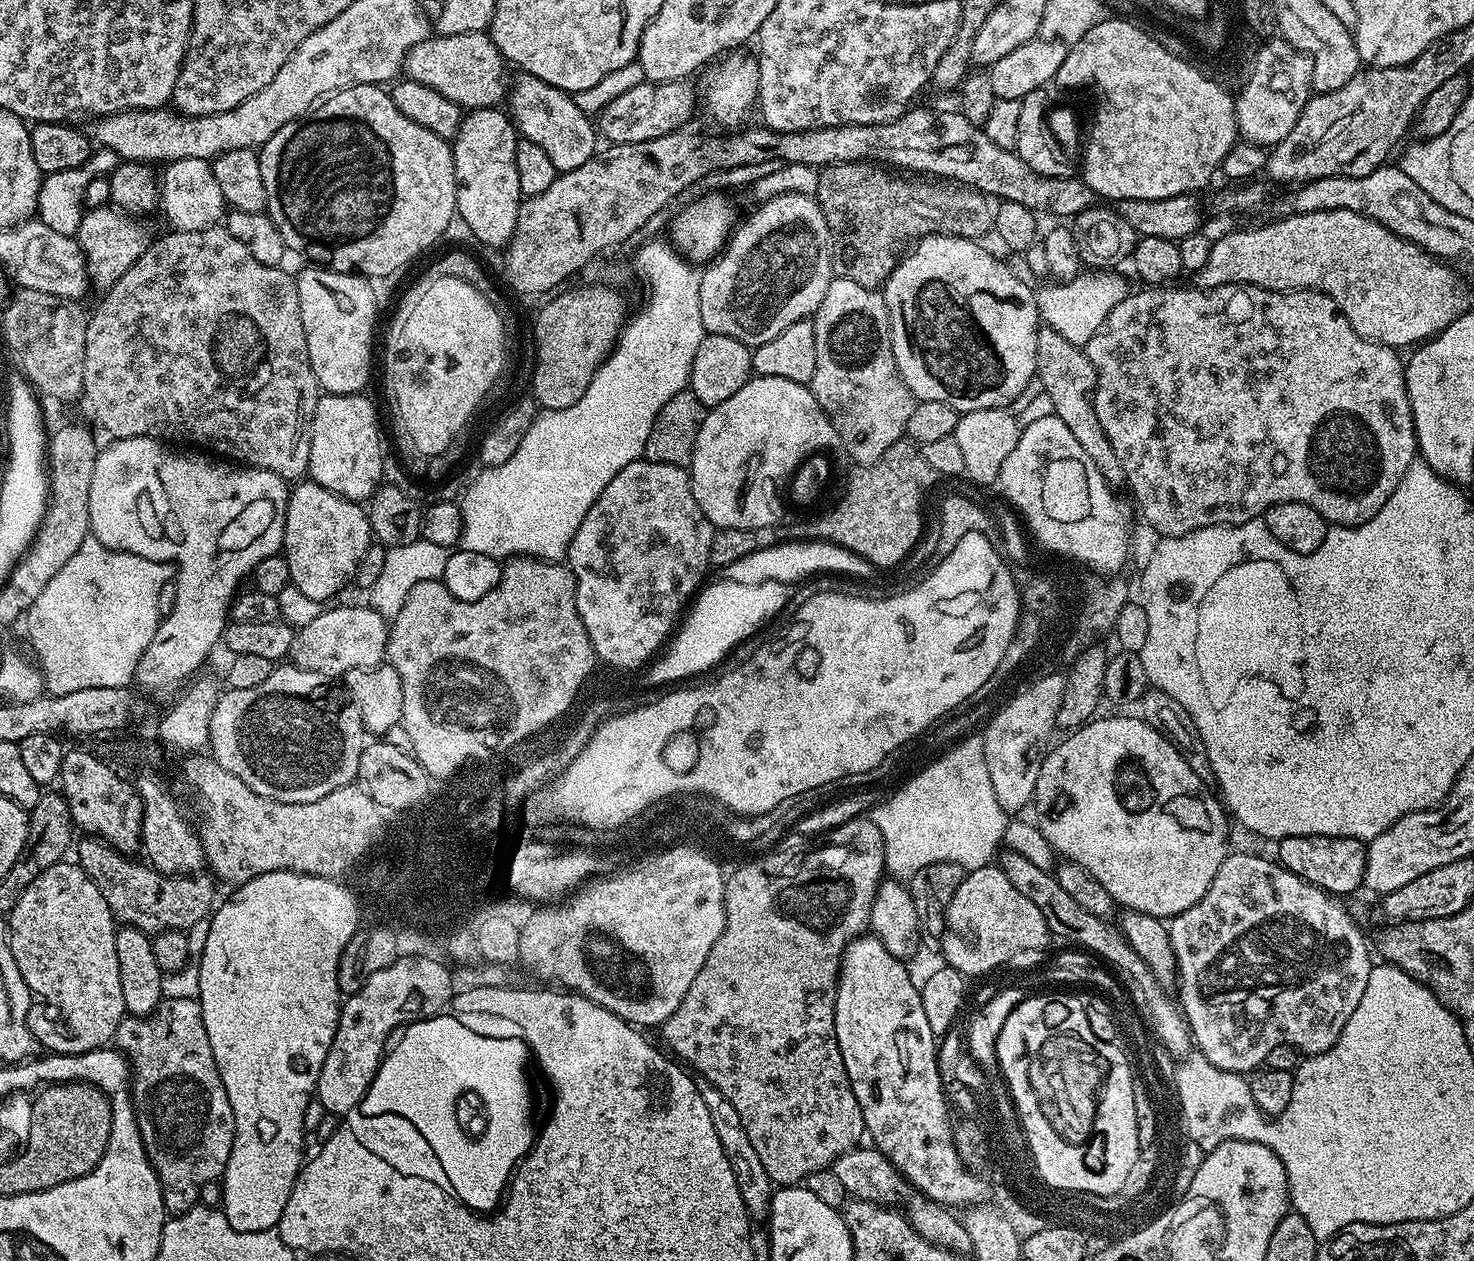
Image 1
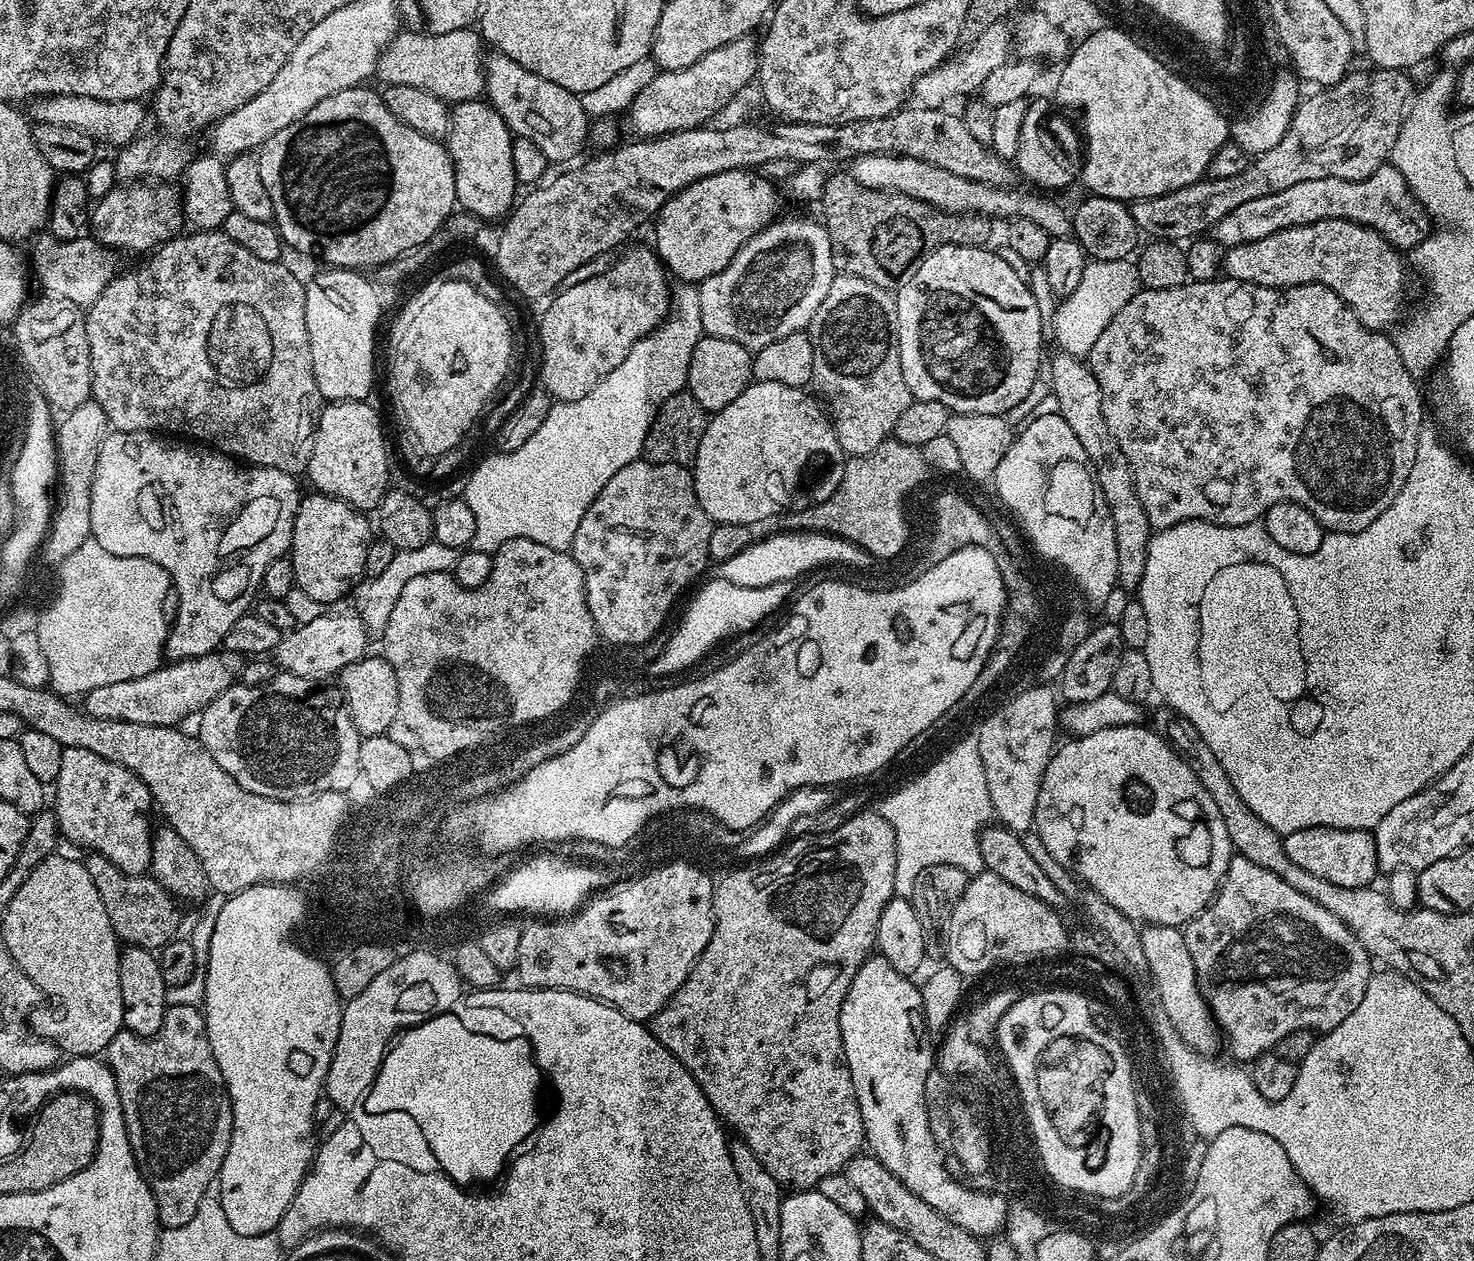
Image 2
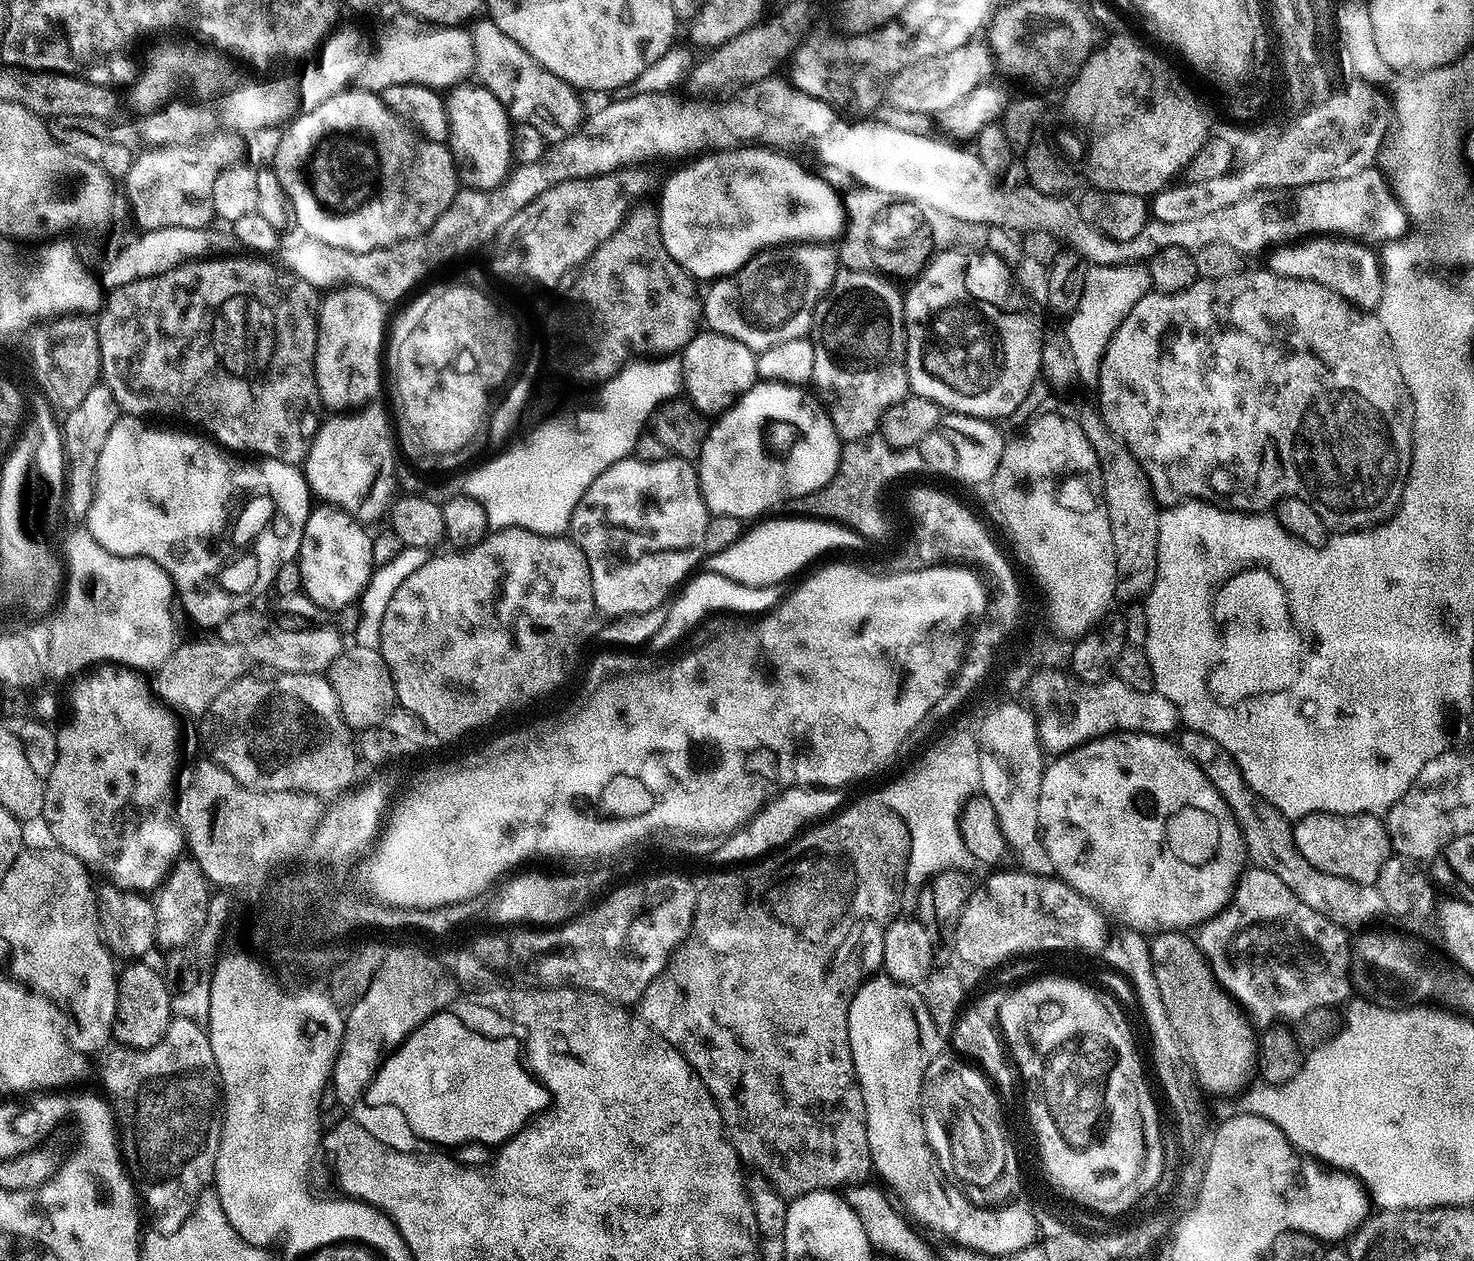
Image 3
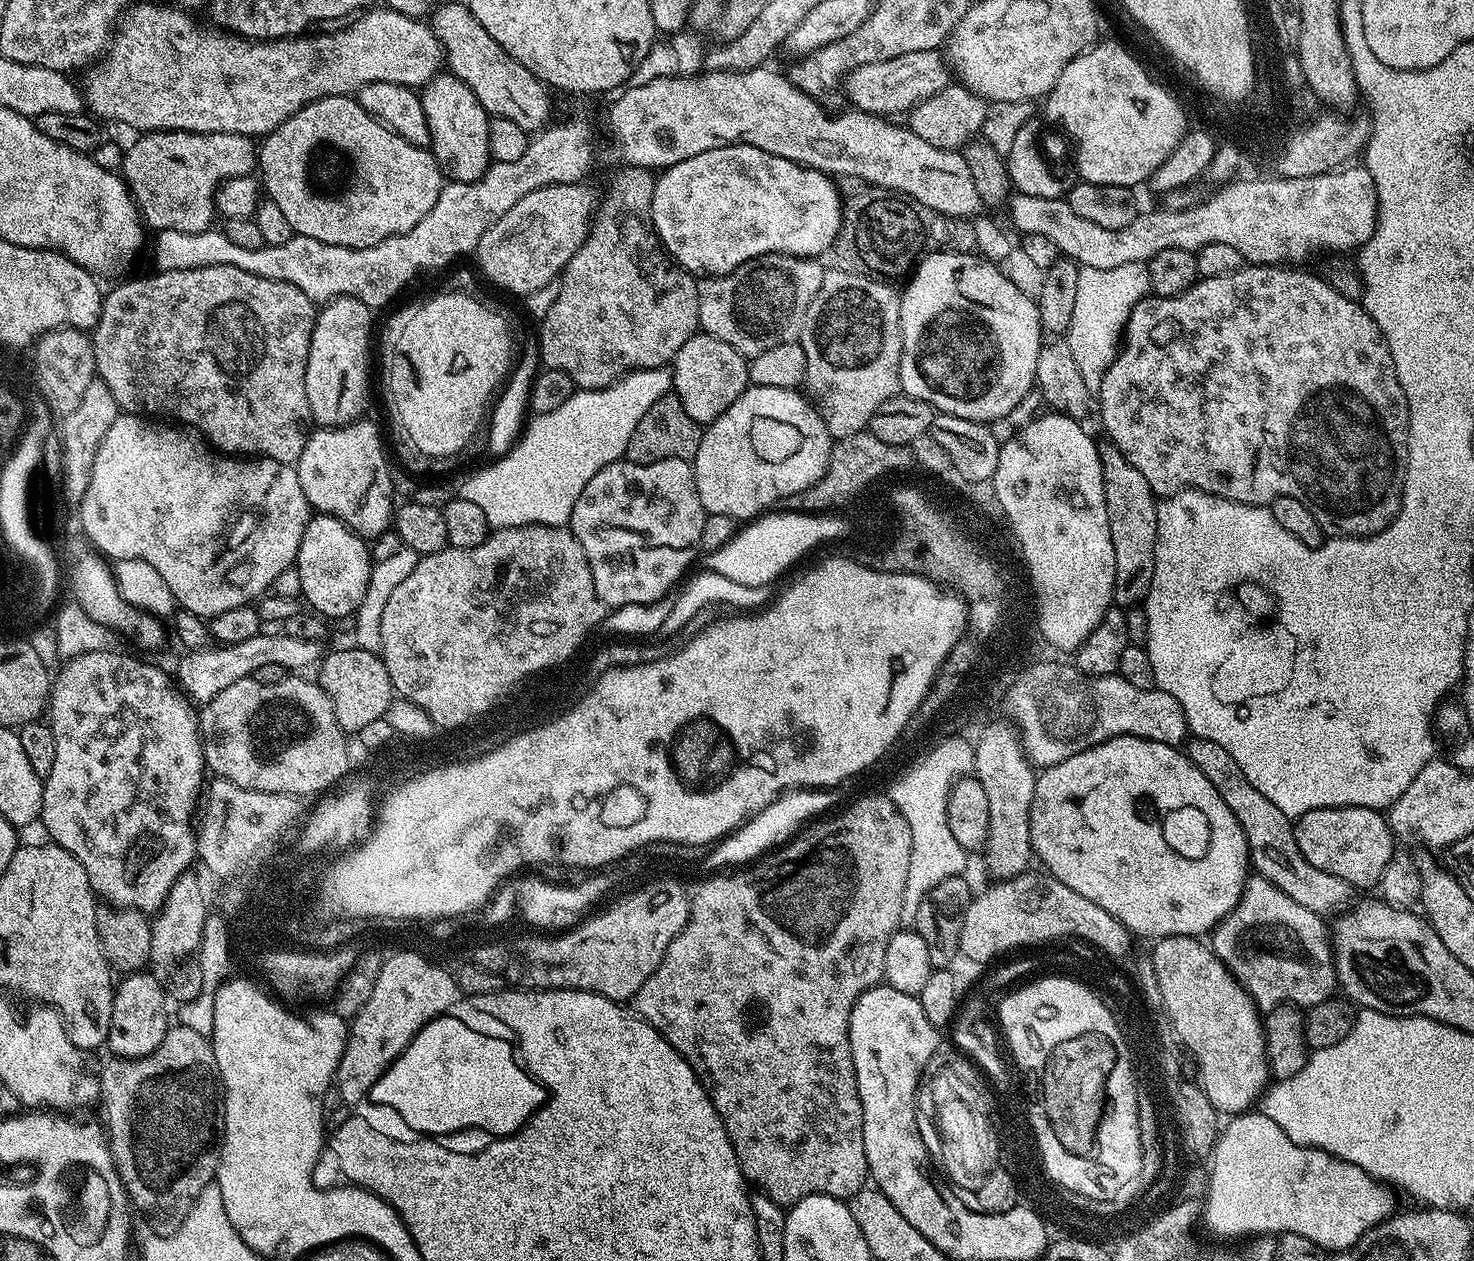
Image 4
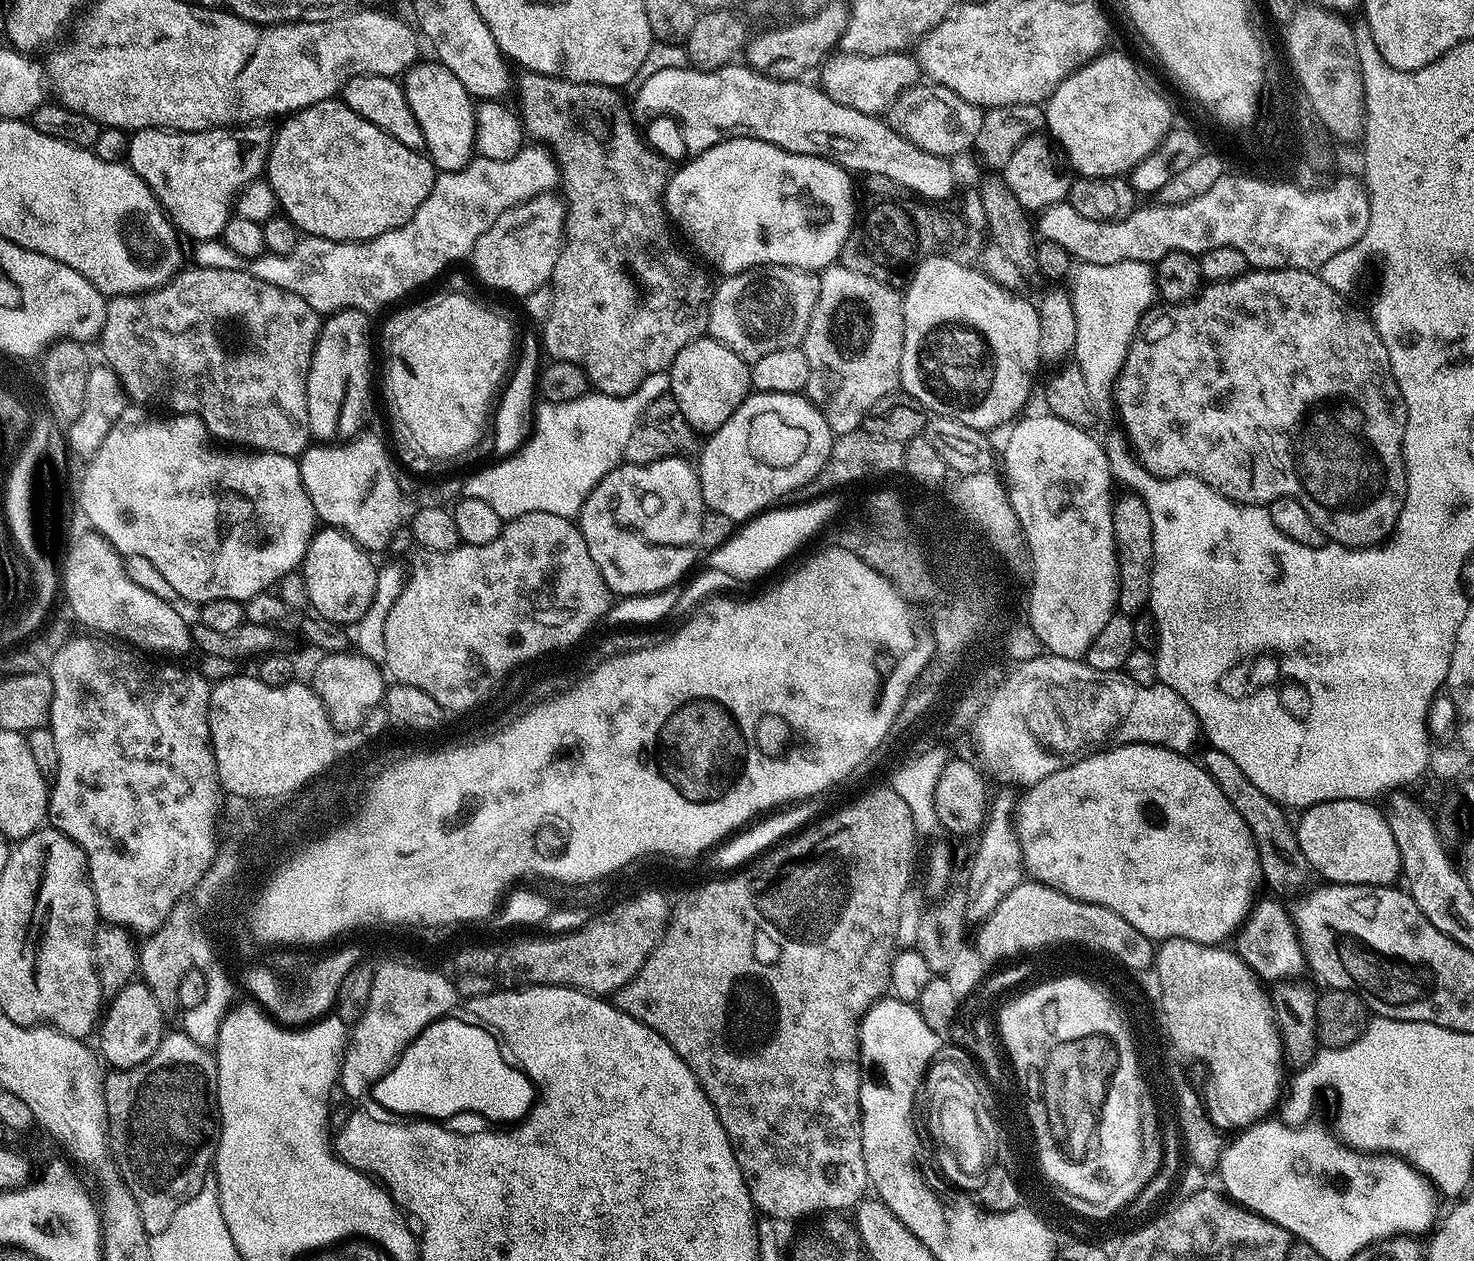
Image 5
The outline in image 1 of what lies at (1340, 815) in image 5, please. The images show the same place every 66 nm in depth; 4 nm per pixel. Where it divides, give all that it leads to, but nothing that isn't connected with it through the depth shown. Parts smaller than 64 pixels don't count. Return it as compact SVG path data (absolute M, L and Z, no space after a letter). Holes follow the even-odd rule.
M1295 836L1279 841L1275 848L1278 863L1315 888L1321 888L1337 898L1361 891L1368 853L1365 841L1337 836Z

